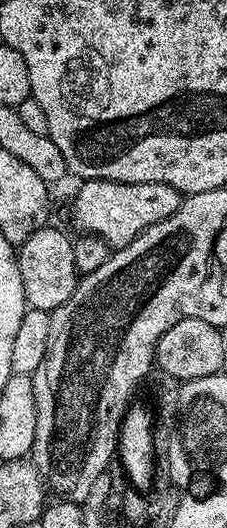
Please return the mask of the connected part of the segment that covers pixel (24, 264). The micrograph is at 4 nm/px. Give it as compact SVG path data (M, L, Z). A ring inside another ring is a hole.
M47 224L31 232L31 236L27 236L27 240L16 247L19 280L23 280L23 296L28 309L50 312L58 310L75 292L79 271L75 264L73 243L72 237L68 238L63 231L56 230L53 224Z

